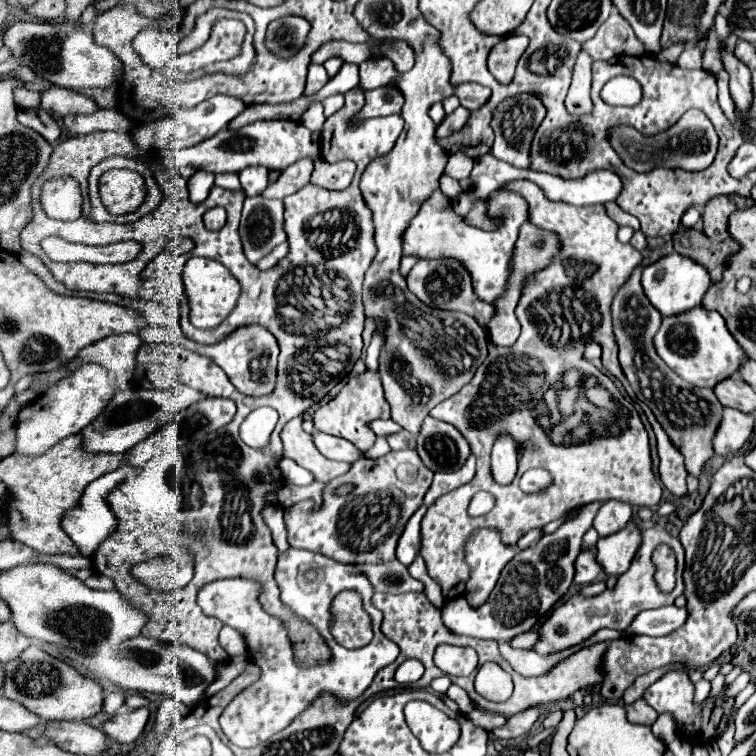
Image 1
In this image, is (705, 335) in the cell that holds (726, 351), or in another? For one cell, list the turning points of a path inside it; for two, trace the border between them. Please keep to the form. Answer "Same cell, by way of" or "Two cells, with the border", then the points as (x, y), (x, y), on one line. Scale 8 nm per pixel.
Same cell, by way of (724, 347)

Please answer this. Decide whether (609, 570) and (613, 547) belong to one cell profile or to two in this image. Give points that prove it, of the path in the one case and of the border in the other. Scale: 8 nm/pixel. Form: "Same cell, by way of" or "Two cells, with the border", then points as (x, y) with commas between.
Same cell, by way of (612, 559)

